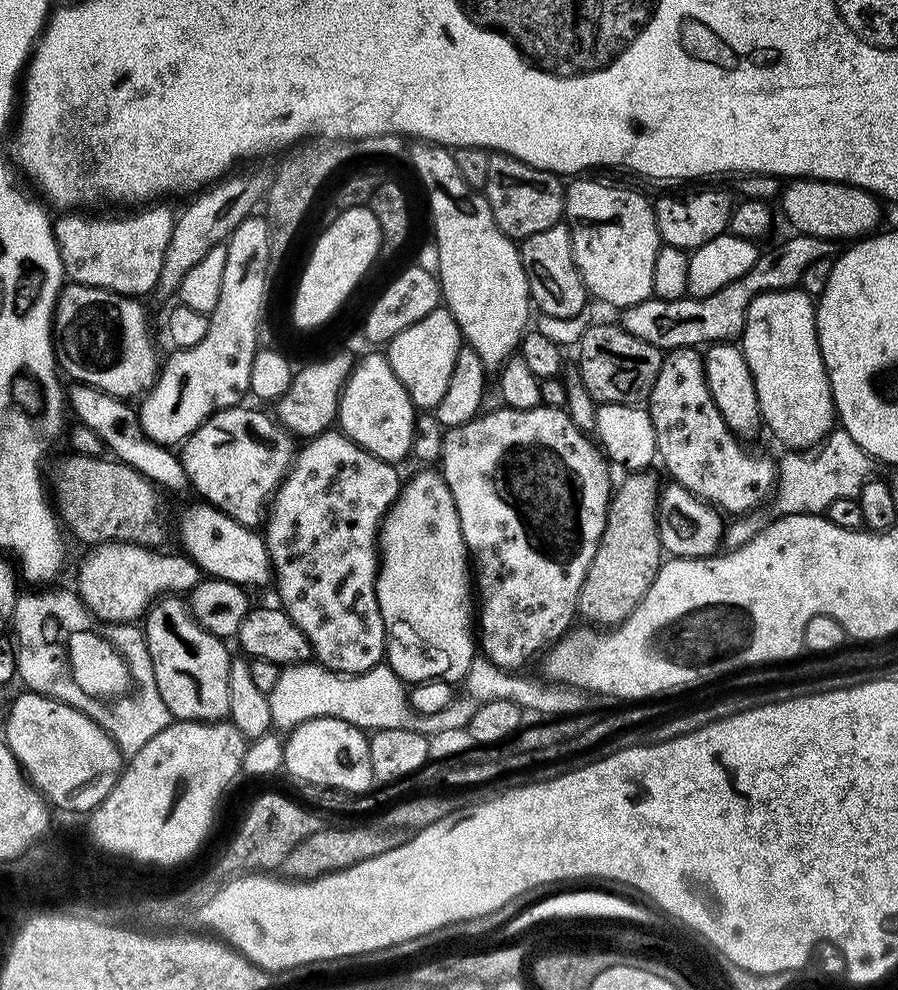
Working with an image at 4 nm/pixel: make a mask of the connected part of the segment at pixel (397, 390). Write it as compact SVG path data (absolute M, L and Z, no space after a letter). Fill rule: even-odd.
M374 352L357 361L340 396L337 421L344 435L380 460L397 465L411 455L415 417L415 404L394 374L387 355Z

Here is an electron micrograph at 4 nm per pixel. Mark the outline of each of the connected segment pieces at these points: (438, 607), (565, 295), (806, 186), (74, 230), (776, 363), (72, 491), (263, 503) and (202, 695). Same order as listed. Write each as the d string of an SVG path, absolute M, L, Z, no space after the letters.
M439 471L420 472L409 480L407 477L400 497L392 503L392 509L380 525L376 597L384 628L396 628L396 632L404 636L404 644L420 636L420 652L392 652L386 657L389 668L400 668L401 680L415 686L429 680L459 682L464 679L478 652L478 640L474 635L474 580L470 575L468 545L464 543L456 503Z
M567 223L550 226L550 230L538 230L538 234L530 234L519 241L518 247L531 299L534 304L536 300L541 313L569 312L569 315L576 316L585 311L584 303L590 300L590 293L585 288L584 279L576 265L572 249L572 230Z
M793 179L783 185L778 208L779 204L797 233L833 242L852 242L867 237L877 231L876 223L882 220L882 204L873 193L867 188L855 188L853 184L840 184L837 180Z
M152 202L139 210L132 210L129 216L83 216L83 211L72 210L69 216L56 216L52 232L56 236L58 254L62 258L64 275L73 284L85 284L95 288L105 288L123 296L144 298L151 288L160 282L162 262L166 258L166 248L170 246L172 231L176 225L177 213L167 208L167 203Z
M799 287L758 294L754 302L750 302L750 310L746 314L744 335L738 344L744 350L744 357L750 366L750 374L754 378L754 390L758 394L760 419L792 450L807 450L816 447L837 423L836 403L832 397L832 387L828 381L828 371L820 353L820 343L816 333L816 304L800 292Z
M68 454L50 472L50 492L63 527L87 546L97 544L140 544L159 549L168 536L168 516L160 501L161 489L137 468L121 460Z
M235 406L230 408L224 408L219 412L213 413L207 420L201 422L197 429L192 432L192 435L188 439L184 440L182 444L182 449L179 453L180 461L184 464L184 469L188 475L188 482L191 491L197 492L199 499L201 501L207 502L216 508L220 512L225 512L230 518L234 518L239 524L245 524L247 528L255 529L257 525L265 519L266 513L268 511L269 503L273 496L276 494L276 489L279 488L281 482L284 480L284 476L288 473L289 468L292 467L292 462L294 459L294 447L292 448L292 443L294 443L294 437L279 420L273 418L271 415L268 416L264 412L259 412L256 408L244 408L245 406Z
M166 594L149 605L142 631L154 670L154 682L169 717L201 722L223 721L230 710L230 666L234 659L233 653L230 654L226 648L227 643L204 629L191 613L189 605L176 594Z

